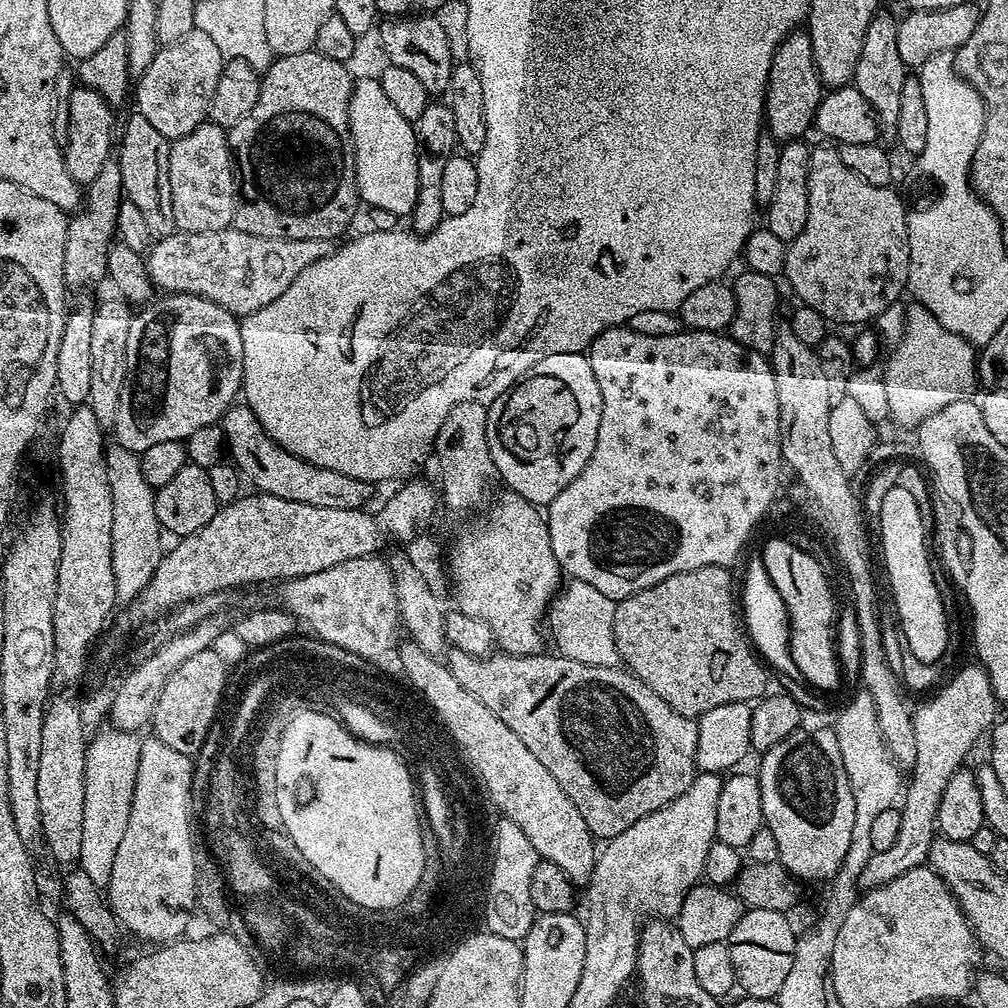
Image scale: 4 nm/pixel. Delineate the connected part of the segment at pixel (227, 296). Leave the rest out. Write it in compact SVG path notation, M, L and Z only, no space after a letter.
M234 226L213 232L181 232L161 236L146 253L148 277L161 293L185 292L206 298L237 318L270 306L278 294L314 262L333 251L331 240L287 240L246 234Z

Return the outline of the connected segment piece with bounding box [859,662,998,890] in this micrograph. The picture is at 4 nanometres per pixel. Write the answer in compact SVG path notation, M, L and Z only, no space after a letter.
M971 663L961 672L954 673L948 681L944 680L935 689L936 696L930 697L925 704L915 705L912 725L916 743L916 762L911 765L912 777L909 780L907 777L906 791L899 805L902 826L899 827L894 846L890 846L890 850L874 852L863 867L859 885L861 889L886 886L886 882L902 878L906 870L922 868L928 864L930 846L938 836L936 815L942 802L942 790L946 790L946 782L950 782L950 778L954 778L954 774L965 767L964 759L971 754L972 747L983 736L985 739L986 733L997 723L998 701L988 672L979 663Z

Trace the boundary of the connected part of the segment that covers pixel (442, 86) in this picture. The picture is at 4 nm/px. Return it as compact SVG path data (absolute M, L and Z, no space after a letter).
M405 14L385 19L378 28L387 63L393 68L410 70L429 94L447 93L454 63L452 48L448 45L448 32L438 17L436 14Z

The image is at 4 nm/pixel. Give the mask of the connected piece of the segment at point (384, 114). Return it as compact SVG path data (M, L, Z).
M364 76L352 86L352 97L348 103L348 133L352 136L352 149L356 157L356 194L365 200L368 208L390 210L400 218L411 217L414 202L418 202L418 152L416 150L416 129L413 121L402 118L394 102L386 98L379 79Z

